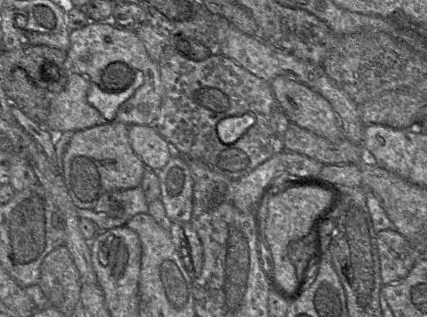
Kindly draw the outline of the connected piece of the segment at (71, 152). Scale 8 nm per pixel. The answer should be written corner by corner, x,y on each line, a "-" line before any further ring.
108,123
76,131
63,154
61,174
68,193
79,209
94,209
99,198
108,191
126,190
141,185
146,166
131,148
125,123

